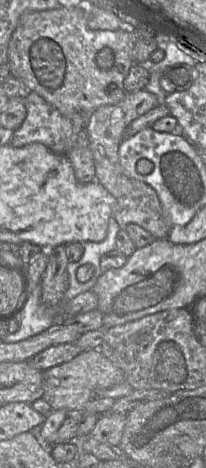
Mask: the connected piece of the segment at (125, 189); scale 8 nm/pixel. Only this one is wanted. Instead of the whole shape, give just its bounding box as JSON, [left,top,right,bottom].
[88,90,172,239]

